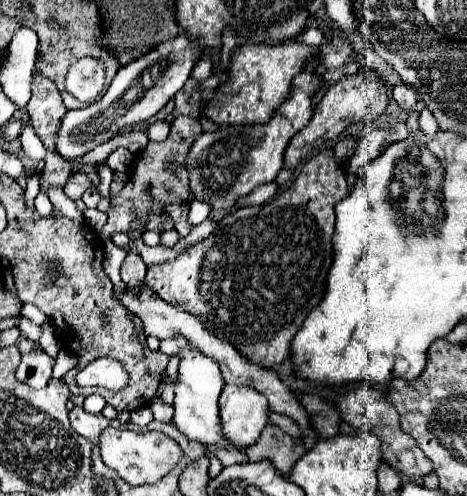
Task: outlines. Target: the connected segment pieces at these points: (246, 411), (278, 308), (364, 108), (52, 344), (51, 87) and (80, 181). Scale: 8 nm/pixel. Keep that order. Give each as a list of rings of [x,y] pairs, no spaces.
[[[225,384],[219,396],[219,408],[223,432],[237,448],[253,444],[269,418],[267,398],[249,386]]]
[[[327,148],[305,162],[289,190],[261,208],[257,216],[237,220],[229,228],[215,230],[205,240],[189,246],[171,262],[147,266],[145,284],[163,300],[197,316],[215,336],[231,342],[247,360],[273,368],[291,354],[291,340],[305,316],[321,302],[331,266],[331,238],[335,232],[335,204],[349,196],[345,168],[337,162],[333,148]]]
[[[367,68],[367,70],[361,70],[357,76],[343,76],[319,100],[319,104],[315,106],[315,114],[313,114],[311,122],[291,138],[291,142],[289,142],[287,150],[285,150],[285,158],[283,158],[285,164],[283,166],[289,168],[289,170],[295,170],[295,166],[311,150],[315,150],[317,146],[321,146],[321,144],[337,138],[351,122],[373,122],[375,118],[379,118],[385,112],[387,104],[389,104],[389,98],[381,90],[381,80],[377,78],[375,70]]]
[[[51,322],[41,324],[41,338],[39,338],[39,344],[41,344],[41,348],[43,348],[49,356],[53,356],[53,358],[57,356],[61,344],[59,344],[59,338],[57,338],[57,330],[55,330],[55,326],[53,326]]]
[[[41,72],[33,74],[33,96],[29,100],[29,116],[33,128],[49,152],[57,152],[57,136],[67,108],[53,80]]]
[[[77,172],[77,174],[73,174],[73,176],[65,182],[63,192],[65,192],[71,200],[79,200],[79,198],[81,198],[81,194],[83,194],[89,186],[91,186],[89,178],[87,178],[83,172]]]

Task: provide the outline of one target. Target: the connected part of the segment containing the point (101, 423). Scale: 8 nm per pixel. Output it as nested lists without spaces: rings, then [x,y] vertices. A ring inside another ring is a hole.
[[[75,406],[71,412],[69,412],[69,420],[71,420],[71,426],[75,432],[79,432],[81,436],[85,436],[87,440],[91,440],[93,444],[97,444],[97,438],[99,438],[99,432],[107,426],[115,426],[111,424],[113,420],[107,420],[103,414],[91,414],[87,410],[83,410],[81,406]]]

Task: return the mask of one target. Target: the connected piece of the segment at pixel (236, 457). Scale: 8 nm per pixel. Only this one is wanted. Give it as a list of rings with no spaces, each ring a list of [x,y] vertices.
[[[207,448],[207,452],[213,452],[223,466],[231,466],[231,464],[239,464],[239,462],[247,462],[247,456],[241,450],[223,450],[223,448]]]

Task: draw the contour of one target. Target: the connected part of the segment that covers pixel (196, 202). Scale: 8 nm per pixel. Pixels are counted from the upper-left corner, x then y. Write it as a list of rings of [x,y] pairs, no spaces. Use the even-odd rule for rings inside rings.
[[[193,198],[191,200],[191,208],[189,208],[189,222],[193,226],[197,226],[199,222],[203,222],[207,216],[211,214],[211,204],[207,204],[201,198]]]

